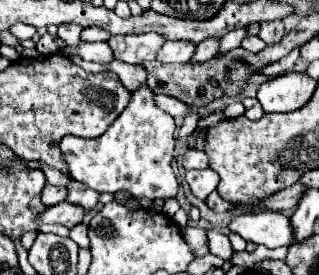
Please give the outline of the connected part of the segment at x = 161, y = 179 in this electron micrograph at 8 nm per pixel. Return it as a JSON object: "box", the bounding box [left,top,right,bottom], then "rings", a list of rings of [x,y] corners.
{"box":[60,85,179,200],"rings":[[[144,85],[136,93],[132,93],[130,103],[104,135],[96,139],[80,139],[70,135],[62,139],[60,149],[64,161],[70,167],[72,179],[88,185],[94,191],[128,191],[134,197],[162,197],[166,200],[174,197],[179,189],[176,175],[172,171],[174,129],[174,119],[166,111],[154,107],[154,95]]]}

